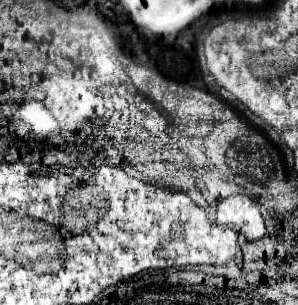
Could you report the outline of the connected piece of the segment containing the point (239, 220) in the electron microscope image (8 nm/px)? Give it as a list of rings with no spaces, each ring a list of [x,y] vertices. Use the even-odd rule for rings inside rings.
[[[233,195],[219,203],[217,225],[229,225],[249,241],[265,237],[265,221],[257,203],[245,195]]]

